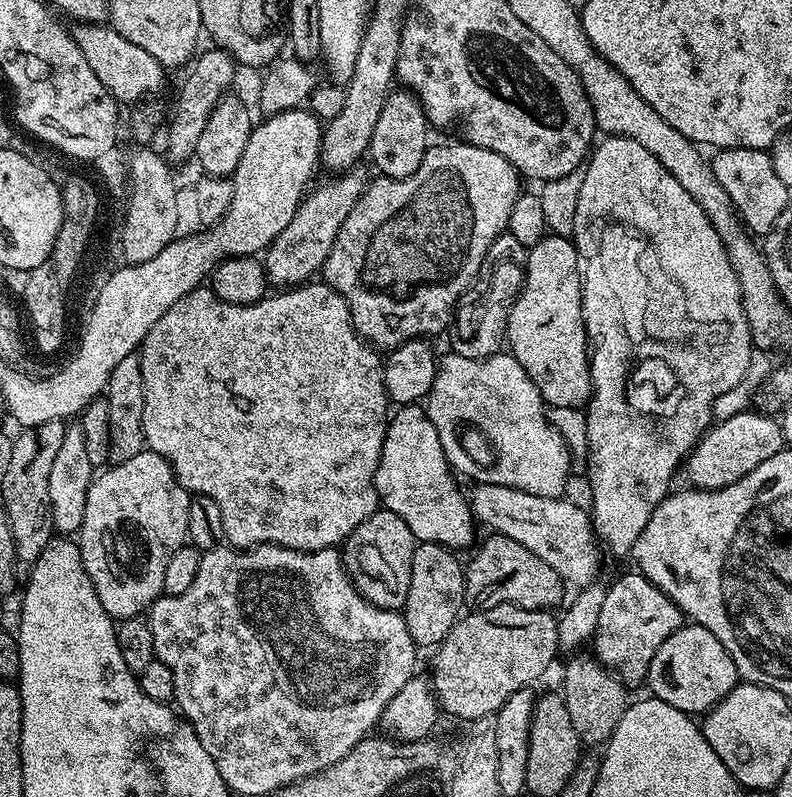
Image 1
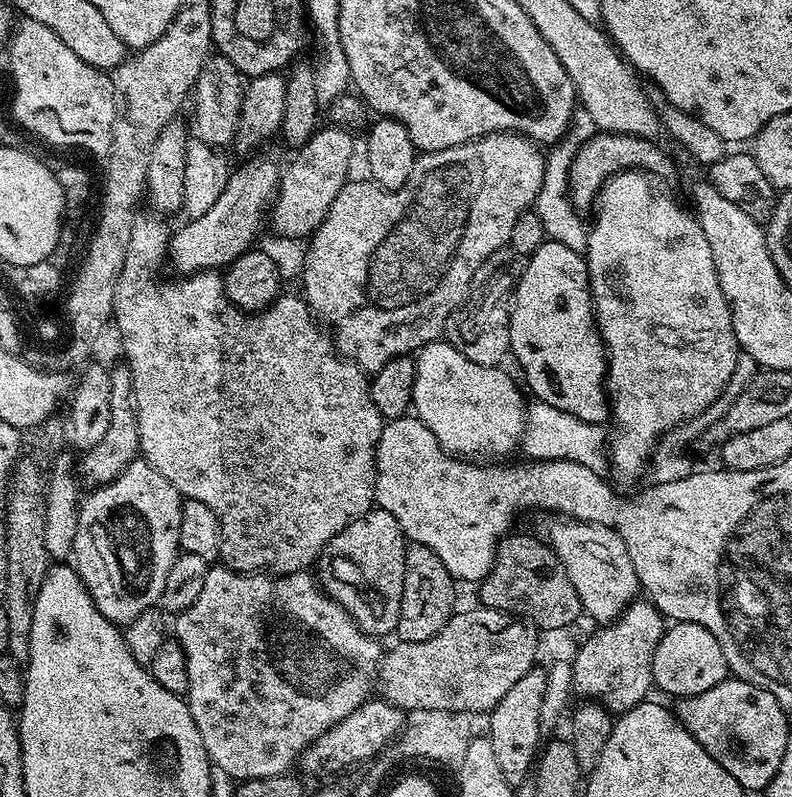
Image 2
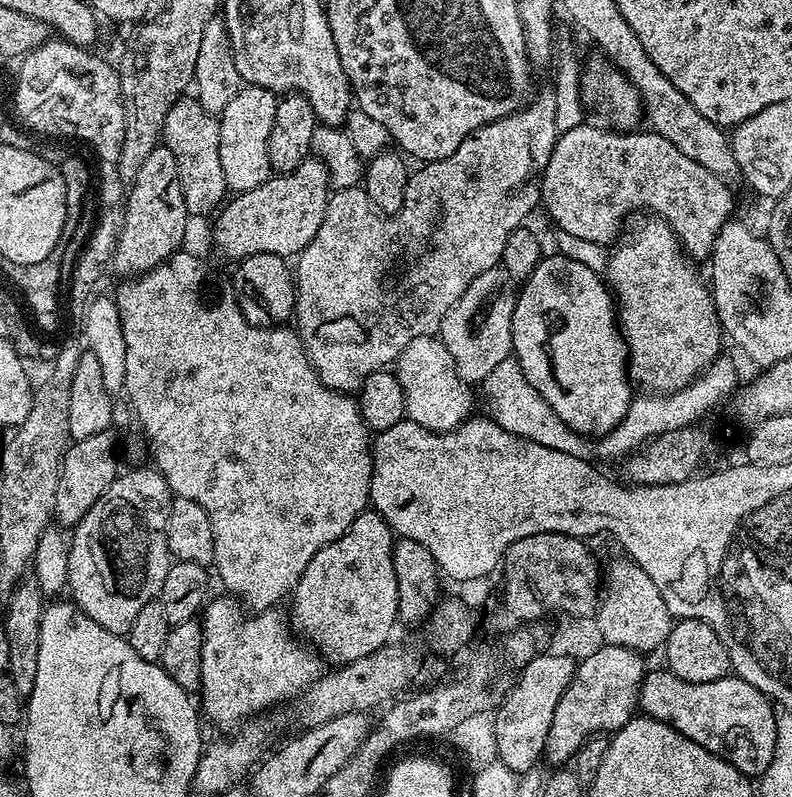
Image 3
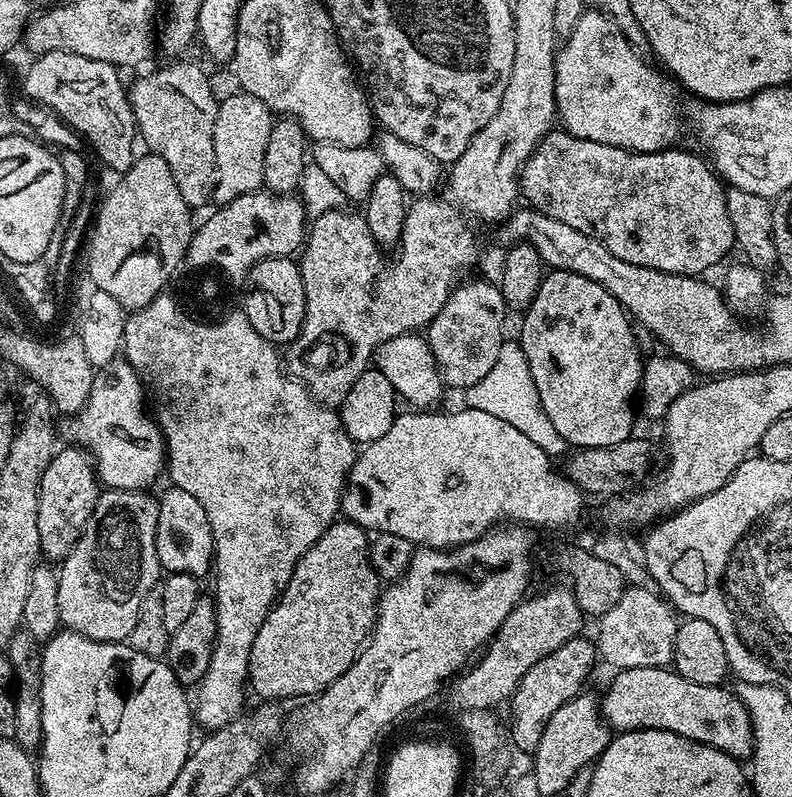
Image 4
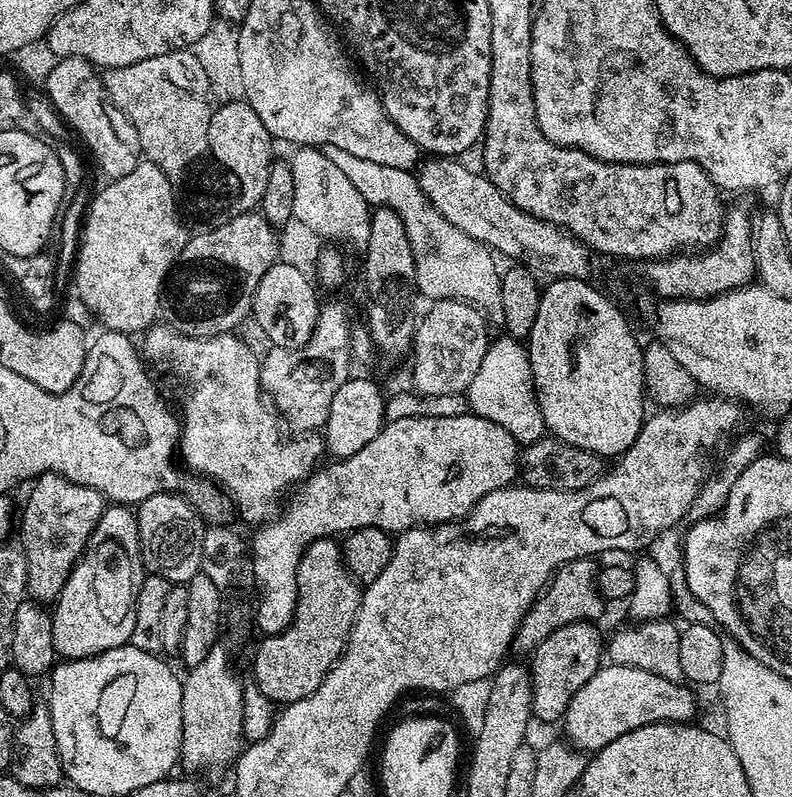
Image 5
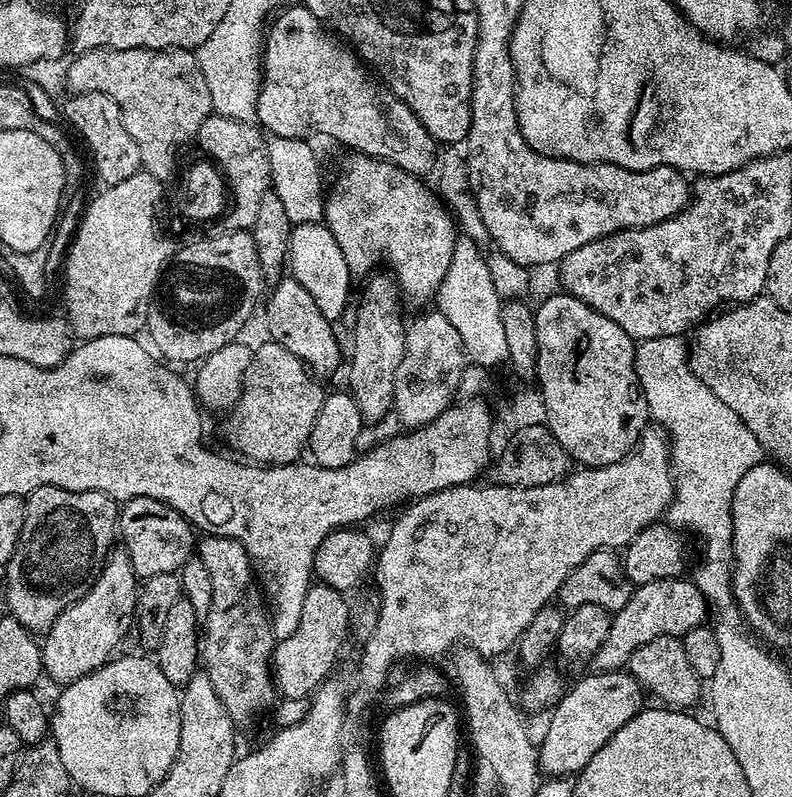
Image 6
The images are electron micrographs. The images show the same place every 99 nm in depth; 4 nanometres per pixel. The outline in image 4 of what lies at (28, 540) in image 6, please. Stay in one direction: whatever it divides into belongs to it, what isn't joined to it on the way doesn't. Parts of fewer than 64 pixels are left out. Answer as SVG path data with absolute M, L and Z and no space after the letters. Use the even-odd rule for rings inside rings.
M79 446L67 447L61 447L52 457L50 466L42 470L38 490L38 538L43 559L48 562L62 562L67 558L102 491L91 455Z

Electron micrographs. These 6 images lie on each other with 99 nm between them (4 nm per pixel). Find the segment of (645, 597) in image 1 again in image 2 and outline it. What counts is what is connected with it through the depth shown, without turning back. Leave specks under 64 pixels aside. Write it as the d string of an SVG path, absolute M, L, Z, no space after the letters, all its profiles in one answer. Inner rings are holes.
M637 598L618 619L597 627L584 640L572 662L572 691L588 702L599 702L613 714L643 704L653 691L654 650L666 627L665 617L647 598Z

